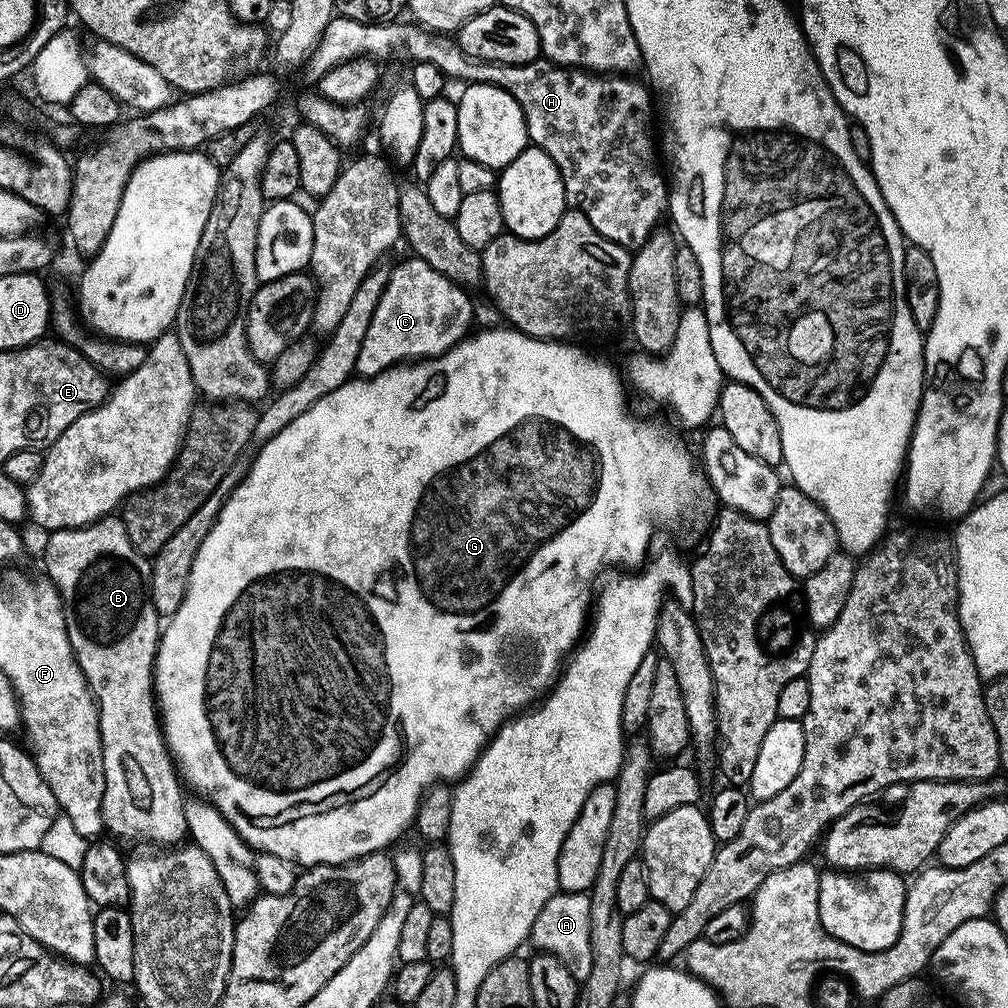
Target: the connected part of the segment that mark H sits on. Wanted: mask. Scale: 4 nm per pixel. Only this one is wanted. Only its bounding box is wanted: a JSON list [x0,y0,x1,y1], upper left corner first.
[498,62,670,249]

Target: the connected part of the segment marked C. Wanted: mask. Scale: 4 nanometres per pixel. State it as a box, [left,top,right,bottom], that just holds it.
[356,259,472,377]

